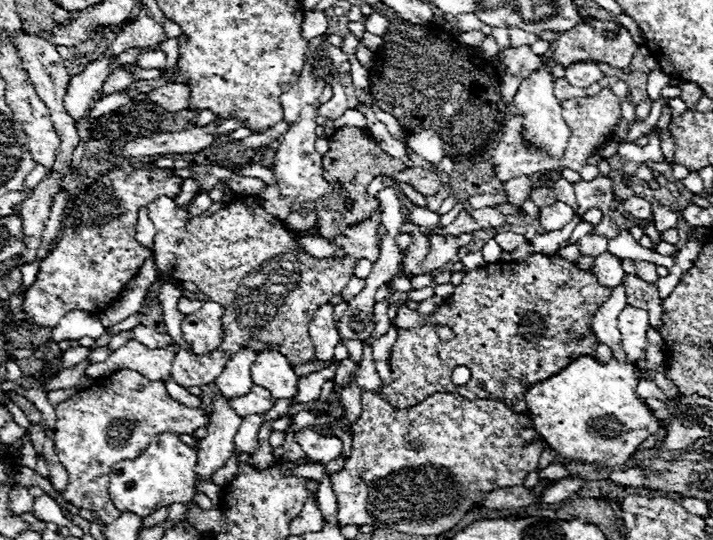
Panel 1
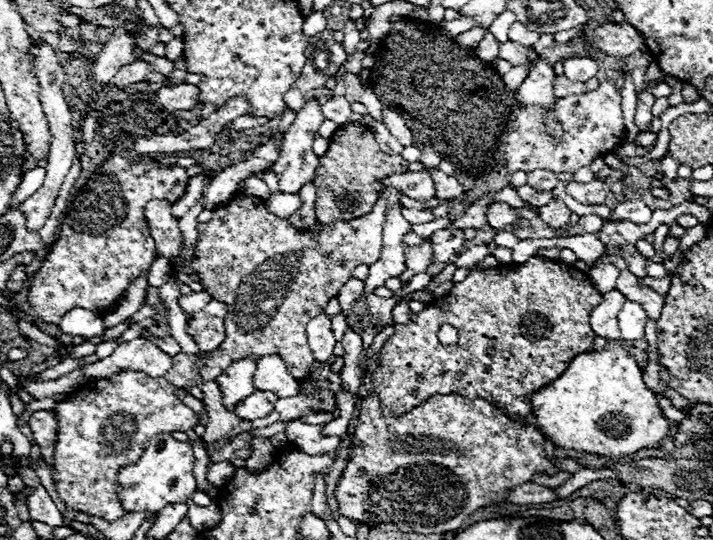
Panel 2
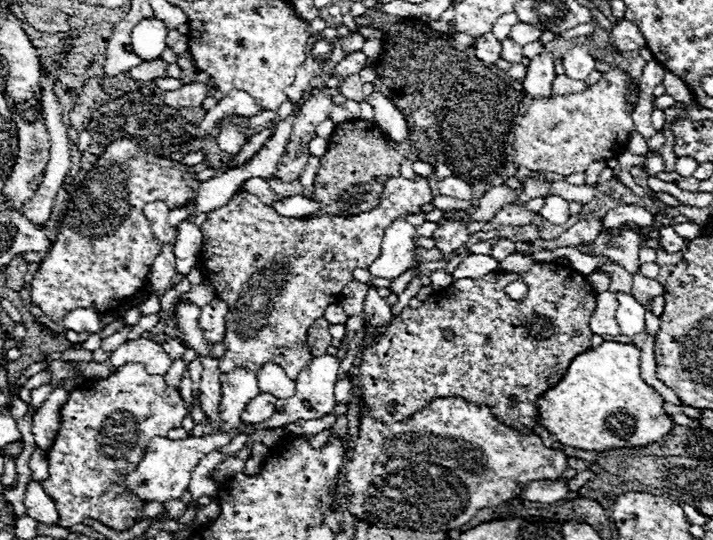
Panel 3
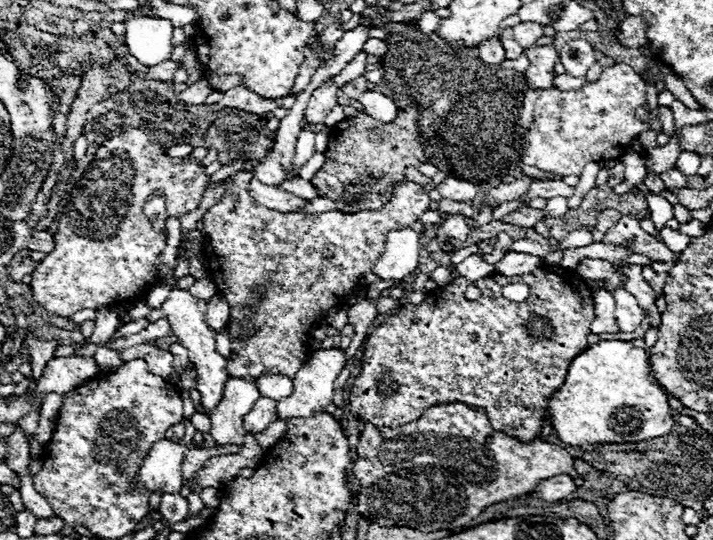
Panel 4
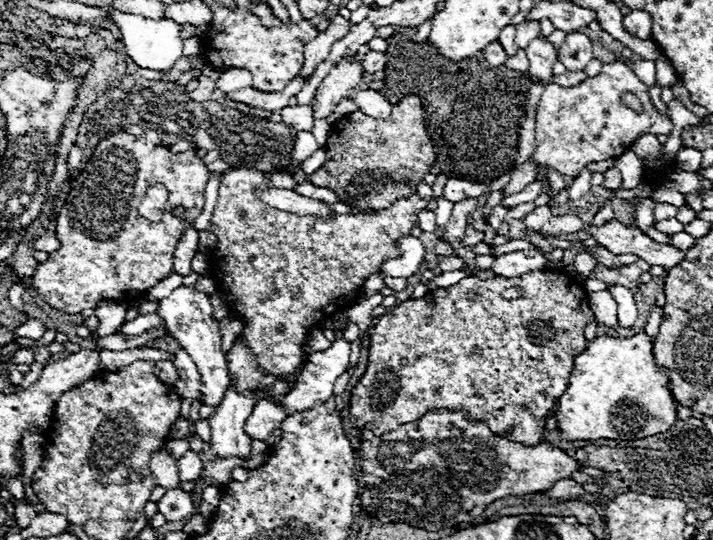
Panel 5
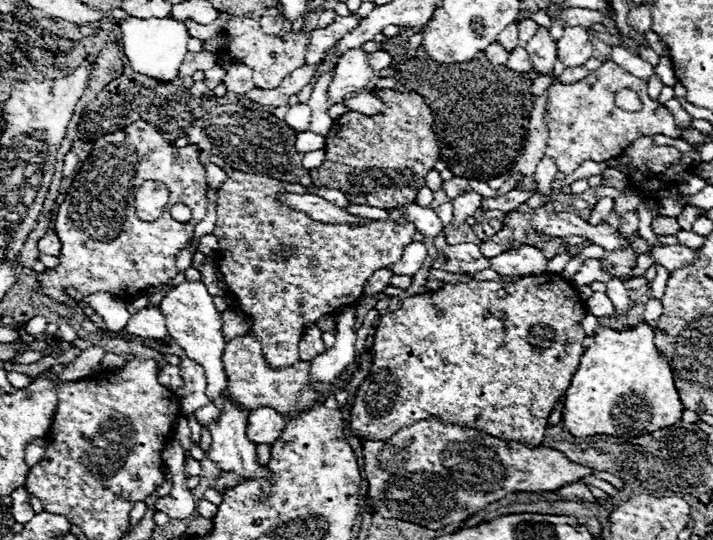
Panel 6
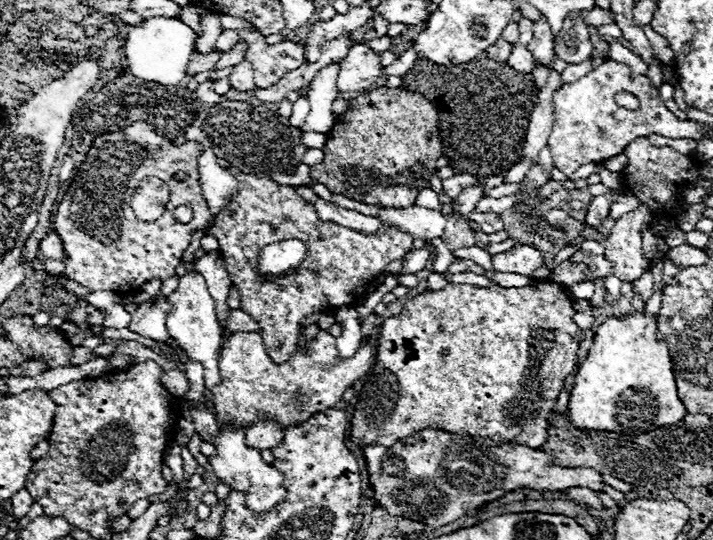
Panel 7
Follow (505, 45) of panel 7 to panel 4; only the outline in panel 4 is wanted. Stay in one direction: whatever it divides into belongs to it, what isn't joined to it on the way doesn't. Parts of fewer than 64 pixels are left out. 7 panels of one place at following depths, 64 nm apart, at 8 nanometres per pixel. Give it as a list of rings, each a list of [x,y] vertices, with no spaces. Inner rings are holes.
[[[490,38],[490,40],[482,42],[478,46],[478,52],[480,52],[480,60],[486,62],[486,64],[502,64],[506,60],[504,48],[498,42],[498,38]]]

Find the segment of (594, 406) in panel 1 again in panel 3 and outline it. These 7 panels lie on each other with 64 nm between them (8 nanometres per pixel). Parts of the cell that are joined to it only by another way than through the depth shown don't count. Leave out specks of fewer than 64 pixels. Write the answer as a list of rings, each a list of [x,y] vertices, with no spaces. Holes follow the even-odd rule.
[[[602,342],[578,354],[558,386],[538,400],[540,424],[564,446],[606,450],[646,446],[666,436],[674,422],[664,412],[664,398],[640,376],[640,348],[622,342]]]

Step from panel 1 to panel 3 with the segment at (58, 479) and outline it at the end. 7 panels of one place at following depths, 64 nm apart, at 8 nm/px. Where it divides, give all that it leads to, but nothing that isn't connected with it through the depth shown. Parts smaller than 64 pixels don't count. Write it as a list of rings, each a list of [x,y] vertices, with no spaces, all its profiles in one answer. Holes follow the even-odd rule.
[[[56,388],[52,394],[48,394],[48,398],[44,400],[44,404],[38,408],[38,412],[32,418],[32,434],[36,440],[36,446],[44,452],[50,450],[58,426],[60,426],[60,408],[66,404],[68,400],[68,392],[62,388]]]

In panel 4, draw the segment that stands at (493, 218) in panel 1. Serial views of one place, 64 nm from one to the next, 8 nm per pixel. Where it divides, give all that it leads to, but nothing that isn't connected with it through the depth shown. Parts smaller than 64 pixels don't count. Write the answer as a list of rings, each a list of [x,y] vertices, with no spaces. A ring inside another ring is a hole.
[[[520,208],[508,216],[502,218],[502,222],[508,222],[508,224],[516,224],[516,226],[522,226],[522,228],[534,228],[540,220],[546,218],[546,212],[544,210],[536,210],[536,208]]]

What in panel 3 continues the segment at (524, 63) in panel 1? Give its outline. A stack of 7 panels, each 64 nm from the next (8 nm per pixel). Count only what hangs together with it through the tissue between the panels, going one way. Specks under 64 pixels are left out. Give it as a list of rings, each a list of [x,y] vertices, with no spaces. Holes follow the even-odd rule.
[[[506,38],[506,40],[502,42],[502,58],[508,60],[508,62],[512,62],[512,64],[520,62],[520,60],[524,58],[524,54],[522,54],[522,46],[516,44],[512,38]]]

